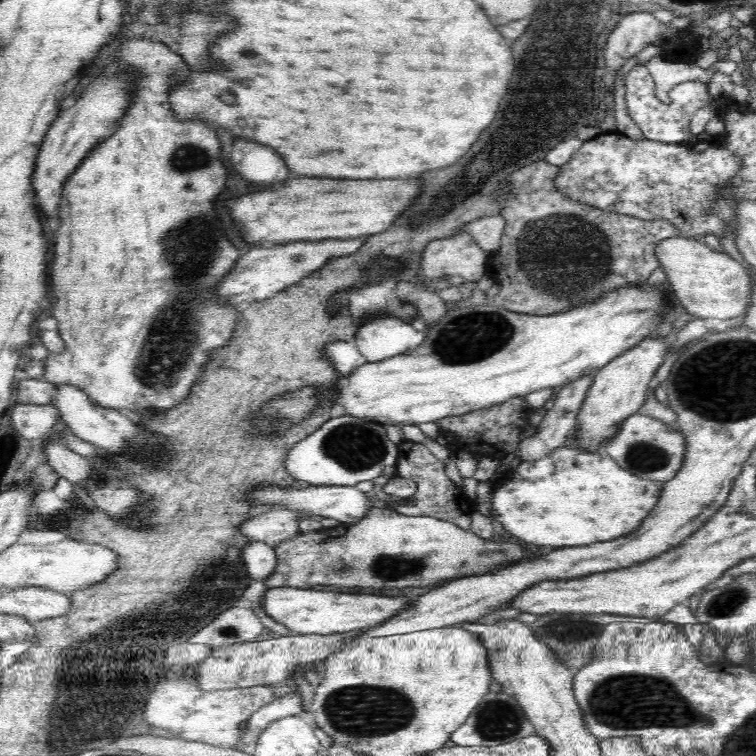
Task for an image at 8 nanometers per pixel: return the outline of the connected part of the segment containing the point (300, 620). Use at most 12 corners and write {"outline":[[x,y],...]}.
{"outline":[[269,587],[264,612],[293,633],[372,628],[412,598]]}

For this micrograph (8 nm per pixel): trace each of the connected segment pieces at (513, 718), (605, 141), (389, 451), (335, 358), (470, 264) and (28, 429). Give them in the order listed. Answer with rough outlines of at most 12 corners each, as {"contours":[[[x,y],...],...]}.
{"contours":[[[490,691],[450,734],[493,747],[534,734],[518,701]],[[604,131],[559,168],[572,200],[684,237],[721,238],[742,168],[725,132],[689,142]],[[343,415],[299,440],[292,478],[356,486],[395,466],[382,423]],[[334,340],[322,357],[343,376],[367,363],[352,340]],[[468,232],[431,240],[421,266],[430,278],[480,282],[487,252]],[[17,403],[11,421],[20,436],[49,435],[60,421],[52,404]]]}

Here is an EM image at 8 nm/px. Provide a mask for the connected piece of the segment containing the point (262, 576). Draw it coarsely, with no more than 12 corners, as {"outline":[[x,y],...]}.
{"outline":[[258,541],[242,550],[252,582],[273,576],[278,557],[274,548]]}

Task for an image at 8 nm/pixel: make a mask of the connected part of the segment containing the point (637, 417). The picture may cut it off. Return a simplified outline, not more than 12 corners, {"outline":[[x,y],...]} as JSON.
{"outline":[[643,411],[601,446],[620,468],[664,483],[686,452],[678,428]]}

